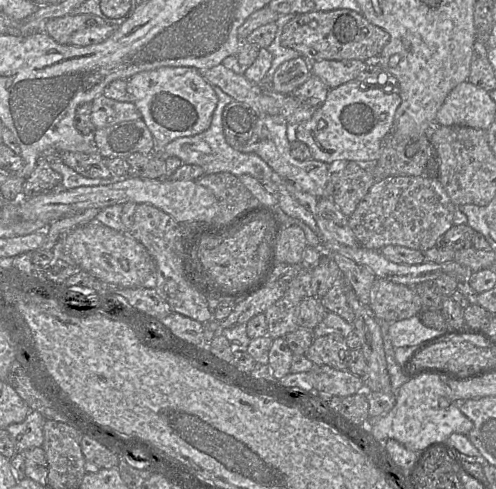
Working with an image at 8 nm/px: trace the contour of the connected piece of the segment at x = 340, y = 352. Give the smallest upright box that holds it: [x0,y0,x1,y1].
[305,334,350,370]

